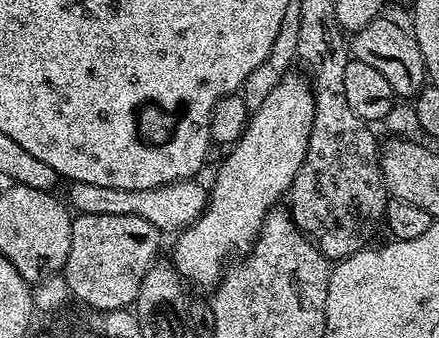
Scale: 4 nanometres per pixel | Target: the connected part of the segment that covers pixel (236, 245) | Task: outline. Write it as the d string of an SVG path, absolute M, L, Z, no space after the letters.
M295 71L288 72L265 95L265 103L261 103L250 114L247 129L234 145L230 146L227 158L215 177L215 182L209 185L209 200L203 214L192 223L188 229L174 238L175 250L169 254L175 270L184 282L195 285L208 285L214 287L219 284L219 278L225 272L228 264L227 257L234 258L243 255L250 250L259 238L259 232L263 226L263 220L267 214L280 204L279 196L290 190L291 184L295 182L297 171L305 159L305 151L309 147L309 131L313 131L313 111L315 110L315 92L311 89L311 82L306 76L298 77Z

